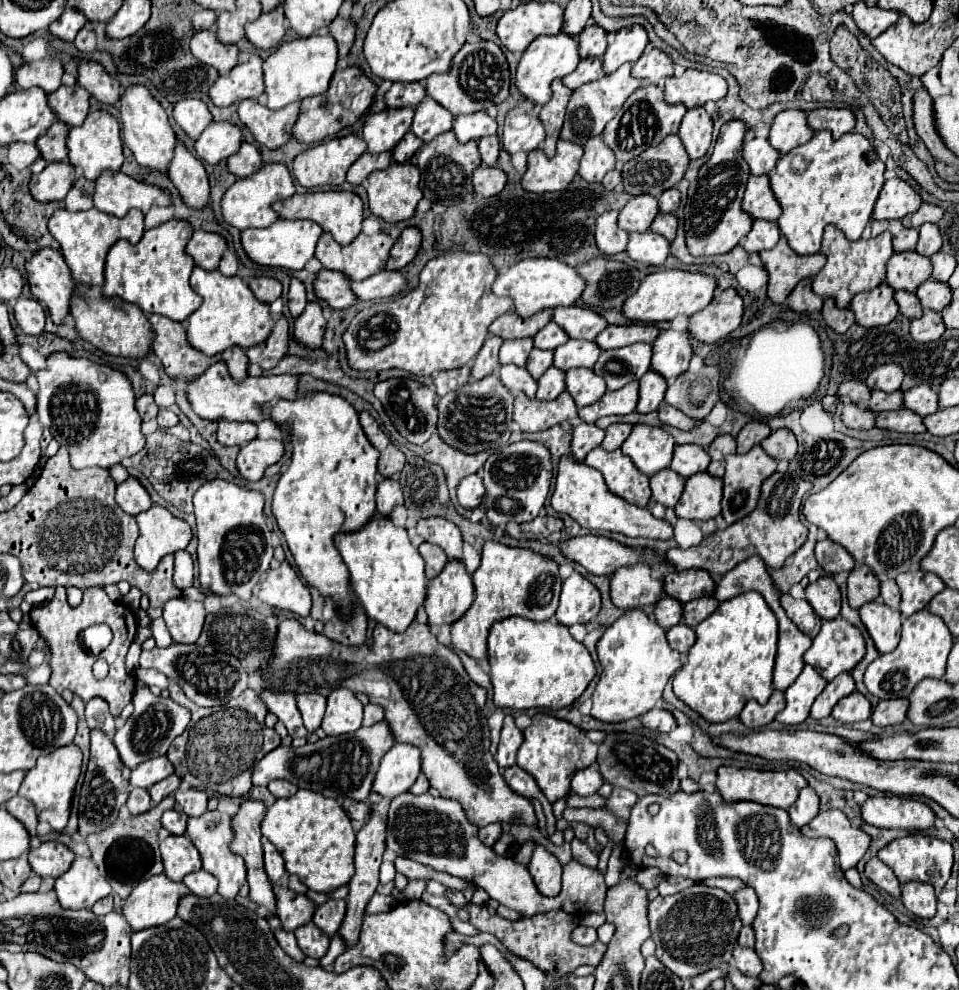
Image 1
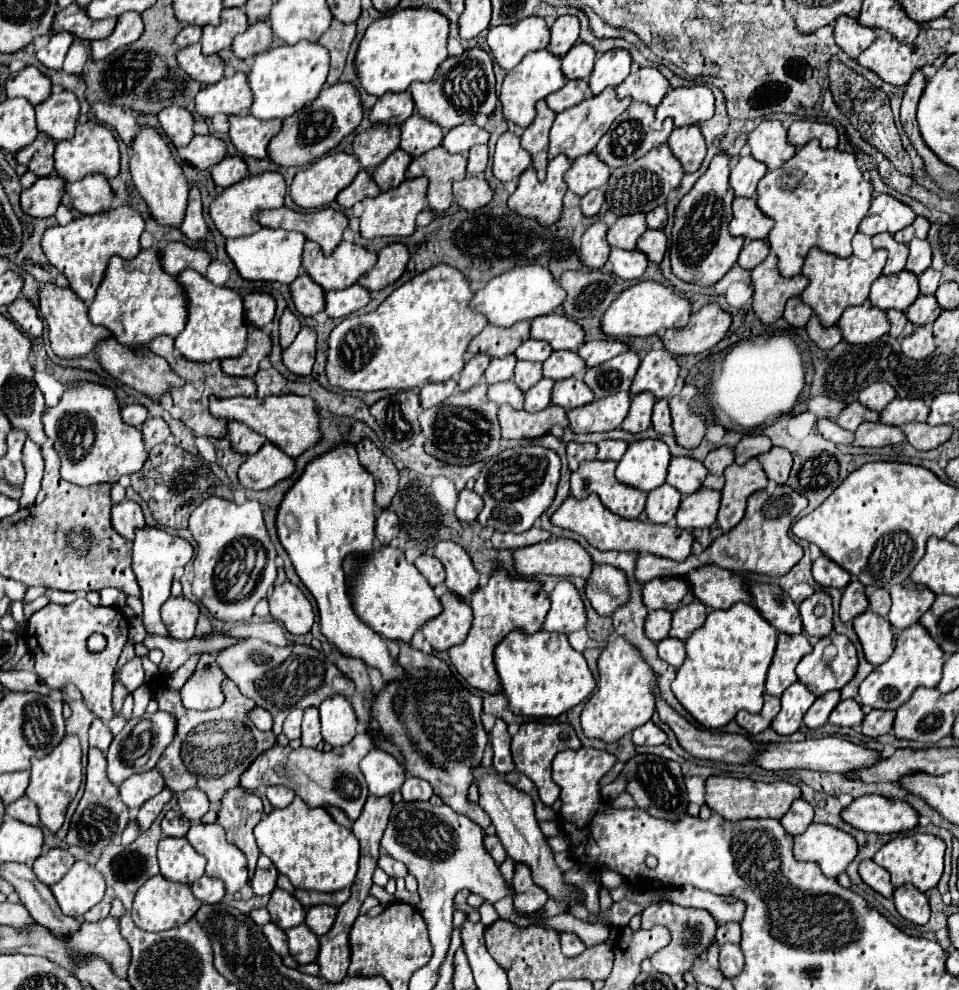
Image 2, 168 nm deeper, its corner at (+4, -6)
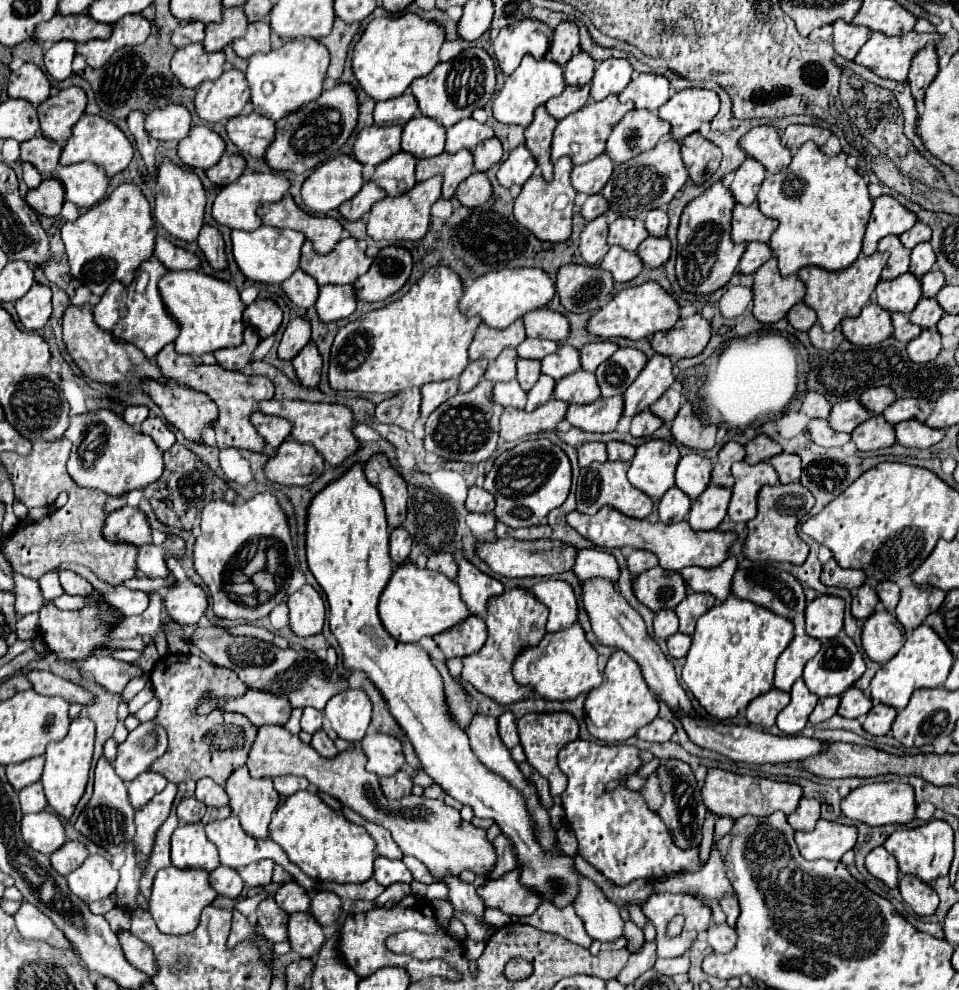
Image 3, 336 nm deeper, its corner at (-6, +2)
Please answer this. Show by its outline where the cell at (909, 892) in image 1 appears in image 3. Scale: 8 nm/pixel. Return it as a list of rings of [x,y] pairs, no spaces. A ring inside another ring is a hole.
[[[902,876],[898,886],[902,898],[918,916],[932,916],[938,908],[936,890],[916,876]]]

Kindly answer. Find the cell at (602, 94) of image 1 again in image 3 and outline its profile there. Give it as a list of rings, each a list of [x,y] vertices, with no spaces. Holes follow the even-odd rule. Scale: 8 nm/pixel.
[[[610,94],[608,98],[600,100],[600,102],[592,102],[586,104],[584,108],[572,112],[570,116],[566,116],[564,120],[558,122],[556,130],[554,130],[554,142],[552,142],[552,162],[556,162],[562,156],[570,156],[574,164],[584,164],[590,162],[592,158],[596,158],[598,154],[604,152],[606,140],[612,132],[612,128],[622,120],[622,116],[626,112],[630,112],[634,108],[632,102],[622,104],[618,100],[616,94]]]

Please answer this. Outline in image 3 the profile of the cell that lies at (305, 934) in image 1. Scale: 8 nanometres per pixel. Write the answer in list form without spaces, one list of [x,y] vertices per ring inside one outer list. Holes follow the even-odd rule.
[[[310,912],[290,914],[288,934],[292,950],[302,958],[314,958],[326,940],[324,928],[316,924],[316,918]]]

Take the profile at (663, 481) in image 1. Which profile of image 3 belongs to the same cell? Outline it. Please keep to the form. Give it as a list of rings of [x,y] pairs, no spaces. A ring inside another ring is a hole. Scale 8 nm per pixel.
[[[672,486],[664,498],[658,504],[658,512],[660,512],[660,520],[662,522],[680,522],[686,518],[688,510],[690,510],[690,498],[676,486]]]

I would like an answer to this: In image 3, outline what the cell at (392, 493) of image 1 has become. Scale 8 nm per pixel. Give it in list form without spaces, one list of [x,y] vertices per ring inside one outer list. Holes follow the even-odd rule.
[[[404,526],[390,530],[390,556],[394,564],[400,564],[408,558],[410,544],[412,544],[412,538]]]

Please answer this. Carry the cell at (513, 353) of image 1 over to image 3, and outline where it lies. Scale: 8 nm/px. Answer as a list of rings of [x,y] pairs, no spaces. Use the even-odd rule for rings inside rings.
[[[504,348],[504,352],[498,354],[494,364],[488,366],[486,378],[490,382],[502,382],[502,380],[514,380],[516,378],[516,362],[518,354],[512,348]]]

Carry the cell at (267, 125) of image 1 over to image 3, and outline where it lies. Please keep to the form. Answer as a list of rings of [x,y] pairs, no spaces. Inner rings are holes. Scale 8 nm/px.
[[[252,112],[248,116],[234,116],[226,124],[228,138],[242,150],[252,154],[254,158],[262,158],[266,148],[276,138],[276,122]]]

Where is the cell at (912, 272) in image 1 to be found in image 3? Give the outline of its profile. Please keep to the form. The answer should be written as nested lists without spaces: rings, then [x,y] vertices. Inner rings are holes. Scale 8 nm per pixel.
[[[906,272],[894,280],[880,280],[876,286],[876,302],[888,312],[910,314],[922,298],[920,278]]]

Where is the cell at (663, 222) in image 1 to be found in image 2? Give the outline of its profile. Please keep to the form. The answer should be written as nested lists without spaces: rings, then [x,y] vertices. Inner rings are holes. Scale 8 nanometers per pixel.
[[[646,230],[646,234],[642,238],[638,238],[636,250],[644,252],[646,258],[654,264],[660,264],[666,252],[666,236],[660,230]]]

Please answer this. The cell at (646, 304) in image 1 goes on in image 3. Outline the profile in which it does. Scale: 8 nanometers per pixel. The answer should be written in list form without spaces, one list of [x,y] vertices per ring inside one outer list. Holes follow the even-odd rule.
[[[650,280],[640,286],[628,286],[620,290],[612,302],[608,302],[590,318],[588,330],[604,340],[612,340],[612,338],[640,340],[652,336],[654,332],[674,328],[678,318],[680,318],[680,304],[658,282]]]

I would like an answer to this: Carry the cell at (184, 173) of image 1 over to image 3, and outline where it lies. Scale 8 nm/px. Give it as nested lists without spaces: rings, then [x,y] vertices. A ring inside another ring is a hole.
[[[204,224],[200,230],[200,236],[198,236],[198,246],[214,268],[226,268],[224,240],[222,240],[222,234],[218,228]]]

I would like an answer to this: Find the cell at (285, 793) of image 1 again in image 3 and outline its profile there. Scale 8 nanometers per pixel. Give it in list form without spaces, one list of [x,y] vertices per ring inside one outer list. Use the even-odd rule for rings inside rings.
[[[278,776],[274,778],[274,788],[278,790],[280,796],[290,796],[298,790],[306,790],[308,788],[308,780],[300,778],[300,776]]]

